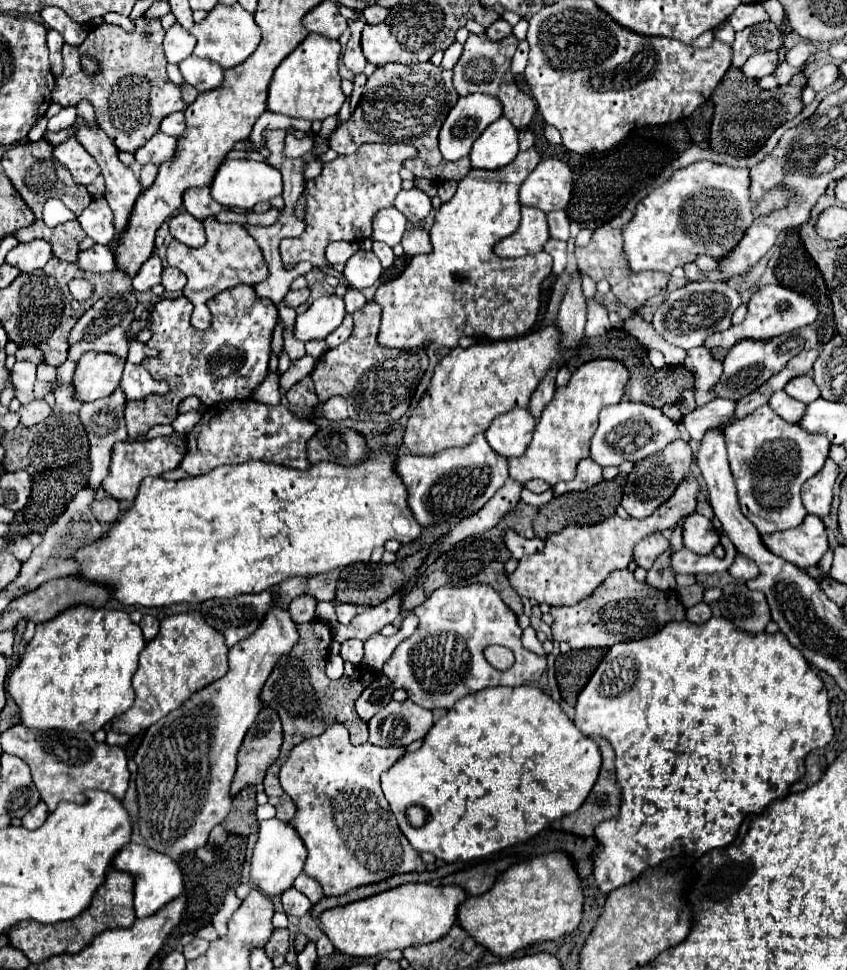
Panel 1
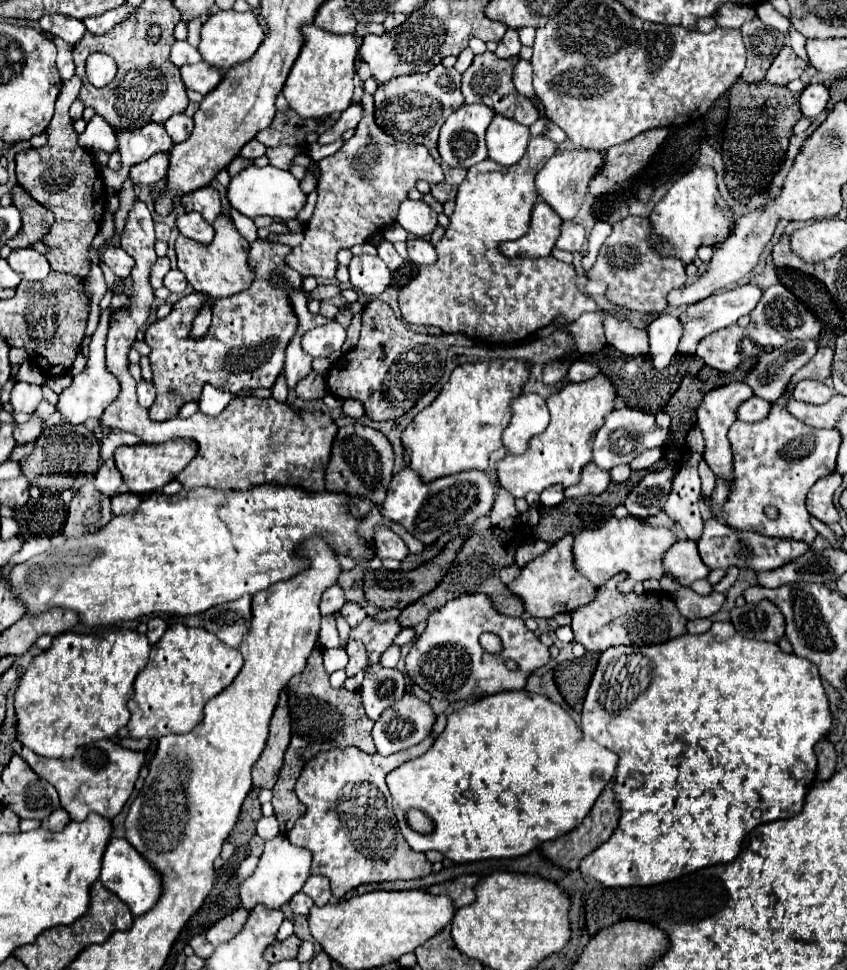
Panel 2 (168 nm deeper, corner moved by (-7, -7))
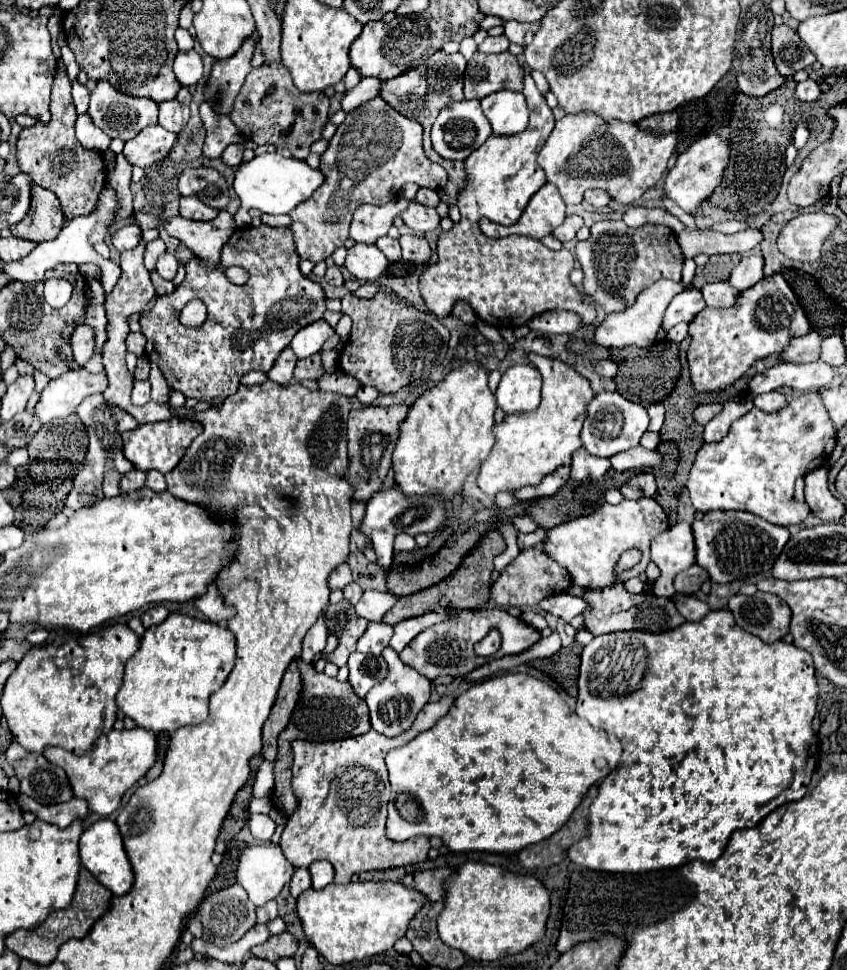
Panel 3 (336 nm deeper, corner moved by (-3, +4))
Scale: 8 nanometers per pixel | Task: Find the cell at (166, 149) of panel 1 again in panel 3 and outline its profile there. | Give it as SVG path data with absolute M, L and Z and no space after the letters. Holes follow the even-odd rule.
M102 81L96 85L94 93L90 95L88 115L92 117L94 125L100 127L108 137L128 141L128 139L134 139L144 127L158 125L158 103L148 99L138 99L138 97L124 97L122 93L116 93L112 85Z

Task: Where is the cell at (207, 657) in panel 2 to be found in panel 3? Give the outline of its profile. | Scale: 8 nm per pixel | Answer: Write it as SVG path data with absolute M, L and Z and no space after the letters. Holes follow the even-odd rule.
M170 613L166 621L146 629L138 653L126 663L124 681L118 691L118 707L142 729L160 733L176 731L184 725L202 723L208 717L208 697L222 687L236 661L236 639L226 627L210 621L200 621L188 615Z

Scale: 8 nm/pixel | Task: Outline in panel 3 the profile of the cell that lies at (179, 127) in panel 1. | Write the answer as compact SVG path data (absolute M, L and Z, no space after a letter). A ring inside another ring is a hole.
M176 99L174 101L166 101L166 103L160 103L160 115L158 115L158 123L172 131L172 133L180 133L180 129L188 123L190 119L190 109L188 105L182 105L178 103Z

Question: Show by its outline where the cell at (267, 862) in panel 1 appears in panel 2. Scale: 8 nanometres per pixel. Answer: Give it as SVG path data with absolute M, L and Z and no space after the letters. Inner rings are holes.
M286 834L272 838L270 842L266 842L256 870L252 872L250 878L244 880L244 884L240 888L242 906L248 910L252 910L256 904L264 904L266 908L280 908L296 892L300 892L302 886L306 884L306 880L310 876L310 862L312 862L312 854L306 848L292 846L288 842Z

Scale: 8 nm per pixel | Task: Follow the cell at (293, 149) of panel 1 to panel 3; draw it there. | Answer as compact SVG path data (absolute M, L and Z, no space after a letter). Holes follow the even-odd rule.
M364 77L354 89L350 89L350 91L344 93L342 103L340 103L340 105L342 105L342 111L346 111L346 113L354 111L358 105L362 105L362 103L366 103L368 99L376 97L376 95L378 95L378 89L380 89L380 81L378 81L378 79L374 79L374 77Z

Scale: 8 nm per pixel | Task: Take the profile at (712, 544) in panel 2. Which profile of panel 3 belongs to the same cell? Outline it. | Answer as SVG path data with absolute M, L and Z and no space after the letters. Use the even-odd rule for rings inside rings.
M708 511L702 519L692 523L696 543L696 563L708 569L712 581L730 583L744 577L770 571L776 557L790 539L790 531L772 525L746 511Z

